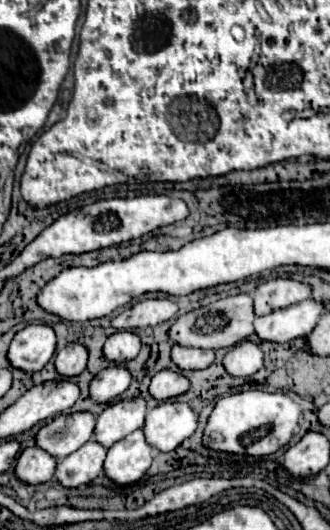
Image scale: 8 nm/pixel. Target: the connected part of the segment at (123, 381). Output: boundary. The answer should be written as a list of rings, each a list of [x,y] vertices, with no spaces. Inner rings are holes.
[[[108,367],[90,381],[90,399],[96,403],[108,403],[116,395],[124,393],[130,385],[130,371],[126,367]]]

